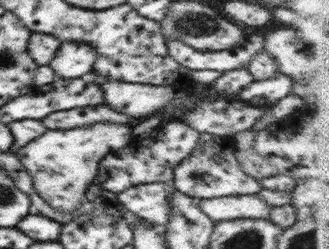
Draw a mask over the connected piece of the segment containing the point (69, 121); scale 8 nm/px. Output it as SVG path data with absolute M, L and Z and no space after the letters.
M107 105L99 107L77 107L69 111L57 111L51 113L49 117L43 119L49 129L77 129L85 125L95 125L95 123L119 123L119 125L135 125L137 121L133 117L121 115L117 111L111 111Z

